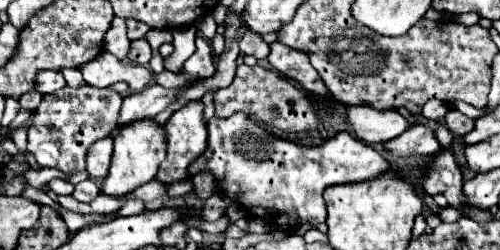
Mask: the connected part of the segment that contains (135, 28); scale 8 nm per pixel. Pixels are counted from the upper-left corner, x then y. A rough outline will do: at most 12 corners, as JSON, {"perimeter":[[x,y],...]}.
{"perimeter":[[127,20],[129,40],[145,38],[149,26],[139,20]]}

